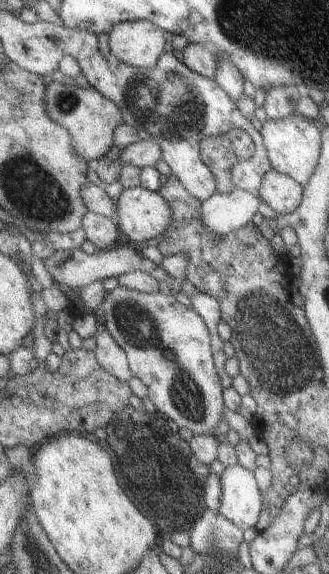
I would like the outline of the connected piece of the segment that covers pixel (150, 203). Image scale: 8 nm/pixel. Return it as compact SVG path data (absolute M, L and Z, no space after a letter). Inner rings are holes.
M143 186L124 189L117 199L116 225L138 244L152 237L159 238L169 227L172 209L157 191Z

